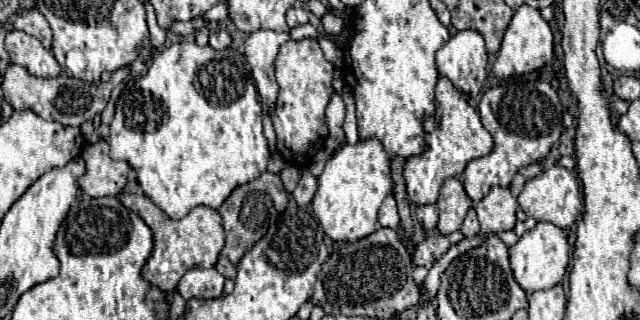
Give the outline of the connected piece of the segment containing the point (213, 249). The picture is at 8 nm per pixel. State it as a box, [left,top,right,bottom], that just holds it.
[120,192,224,292]

